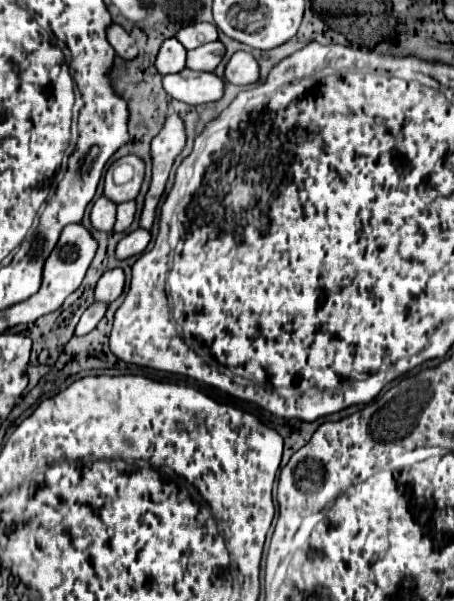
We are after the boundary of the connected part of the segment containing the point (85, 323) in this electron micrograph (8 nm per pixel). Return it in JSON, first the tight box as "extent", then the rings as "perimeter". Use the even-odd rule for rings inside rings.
{"extent":[76,301,108,335],"perimeter":[[[102,301],[92,303],[92,305],[84,311],[84,315],[82,315],[82,319],[80,319],[78,327],[76,327],[76,335],[86,335],[86,333],[90,333],[90,331],[98,325],[98,321],[104,317],[106,309],[108,309],[108,303],[102,303]]]}

